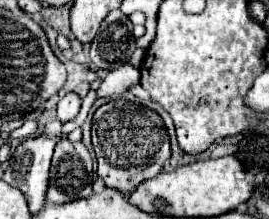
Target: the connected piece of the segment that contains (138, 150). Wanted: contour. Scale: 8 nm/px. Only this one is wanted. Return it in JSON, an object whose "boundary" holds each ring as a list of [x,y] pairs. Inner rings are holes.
{"boundary":[[[114,99],[100,107],[92,119],[92,145],[98,157],[98,177],[106,187],[120,189],[124,193],[134,191],[144,179],[152,179],[162,171],[166,159],[170,159],[170,137],[162,117],[150,107],[130,103],[126,99]],[[106,105],[116,105],[116,119],[108,115]]]}

